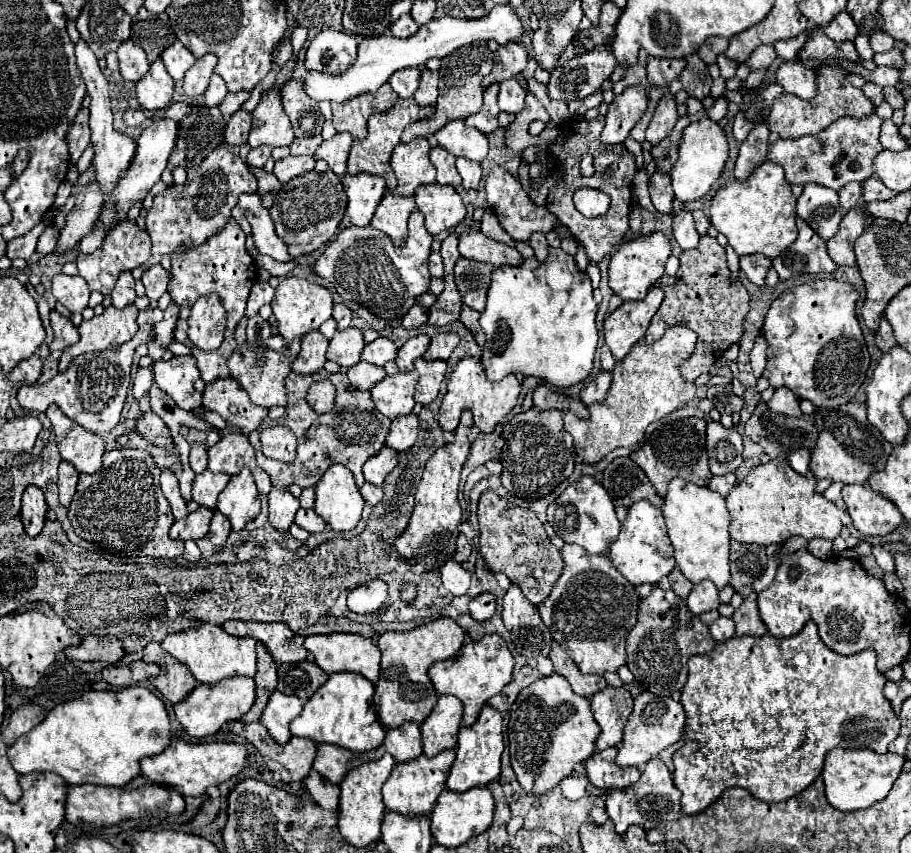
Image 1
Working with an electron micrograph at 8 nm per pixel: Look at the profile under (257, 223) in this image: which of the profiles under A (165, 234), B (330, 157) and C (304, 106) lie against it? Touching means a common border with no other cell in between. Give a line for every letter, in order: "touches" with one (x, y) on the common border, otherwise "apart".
A: touches (242, 194)
B: apart
C: apart

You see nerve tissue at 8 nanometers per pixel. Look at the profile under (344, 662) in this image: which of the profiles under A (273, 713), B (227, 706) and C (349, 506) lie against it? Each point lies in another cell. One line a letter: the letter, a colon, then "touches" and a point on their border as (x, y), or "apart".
A: apart
B: apart
C: apart

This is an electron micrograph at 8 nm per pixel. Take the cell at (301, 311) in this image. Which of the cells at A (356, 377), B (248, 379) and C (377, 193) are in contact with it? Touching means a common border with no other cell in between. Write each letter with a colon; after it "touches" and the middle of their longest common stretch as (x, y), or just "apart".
A: apart
B: touches (289, 340)
C: apart

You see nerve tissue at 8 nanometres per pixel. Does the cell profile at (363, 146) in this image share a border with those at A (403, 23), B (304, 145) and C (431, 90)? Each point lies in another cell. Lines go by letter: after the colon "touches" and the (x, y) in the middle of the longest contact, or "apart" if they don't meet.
A: apart
B: apart
C: touches (419, 104)

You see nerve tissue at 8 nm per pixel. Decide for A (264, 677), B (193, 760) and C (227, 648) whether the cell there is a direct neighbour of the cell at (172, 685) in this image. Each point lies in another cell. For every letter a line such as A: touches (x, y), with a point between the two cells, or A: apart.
A: apart
B: apart
C: touches (180, 662)

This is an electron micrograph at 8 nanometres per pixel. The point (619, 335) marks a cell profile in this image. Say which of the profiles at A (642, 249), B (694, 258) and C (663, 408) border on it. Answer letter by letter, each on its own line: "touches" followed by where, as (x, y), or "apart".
A: touches (639, 300)
B: touches (656, 310)
C: touches (629, 351)

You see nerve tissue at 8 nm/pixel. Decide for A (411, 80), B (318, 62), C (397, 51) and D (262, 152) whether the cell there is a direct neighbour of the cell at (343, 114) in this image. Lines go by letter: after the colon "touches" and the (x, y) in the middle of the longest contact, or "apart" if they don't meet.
A: touches (393, 89)
B: apart
C: touches (359, 94)
D: apart

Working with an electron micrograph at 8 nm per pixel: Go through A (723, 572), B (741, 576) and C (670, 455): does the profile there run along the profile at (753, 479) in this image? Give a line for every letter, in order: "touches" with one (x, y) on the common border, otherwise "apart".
A: touches (730, 518)
B: touches (748, 543)
C: apart

